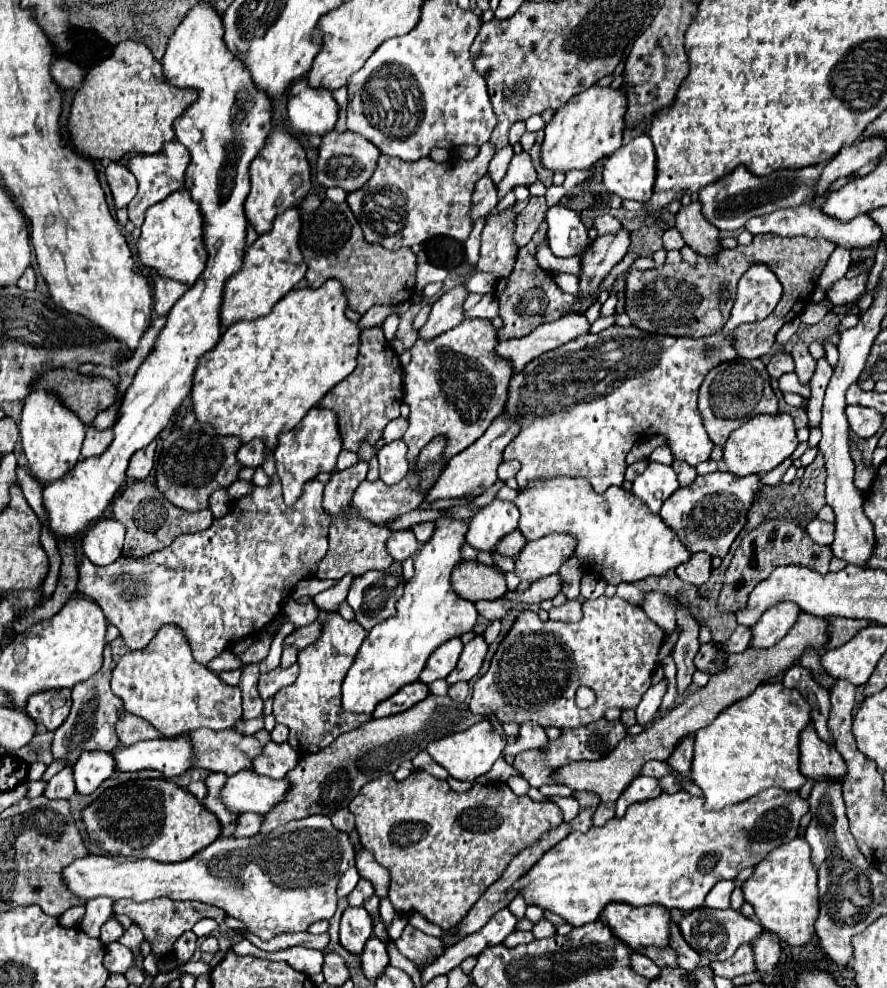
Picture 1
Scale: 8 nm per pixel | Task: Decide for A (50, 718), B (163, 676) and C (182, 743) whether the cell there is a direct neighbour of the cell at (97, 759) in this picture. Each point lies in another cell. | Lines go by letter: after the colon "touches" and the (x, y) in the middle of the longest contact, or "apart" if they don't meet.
A: apart
B: apart
C: touches (112, 761)

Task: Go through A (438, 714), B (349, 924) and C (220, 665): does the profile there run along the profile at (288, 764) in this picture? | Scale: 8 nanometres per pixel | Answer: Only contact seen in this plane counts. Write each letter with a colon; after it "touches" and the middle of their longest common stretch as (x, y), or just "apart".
A: touches (292, 768)
B: apart
C: apart

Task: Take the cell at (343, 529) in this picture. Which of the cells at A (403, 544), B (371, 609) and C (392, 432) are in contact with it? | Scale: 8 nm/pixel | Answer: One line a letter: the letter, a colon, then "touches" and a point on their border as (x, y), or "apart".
A: touches (387, 549)
B: touches (375, 571)
C: apart

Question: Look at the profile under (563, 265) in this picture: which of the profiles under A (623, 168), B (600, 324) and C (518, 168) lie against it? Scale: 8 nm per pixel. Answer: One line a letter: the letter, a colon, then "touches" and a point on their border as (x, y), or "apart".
A: apart
B: apart
C: apart

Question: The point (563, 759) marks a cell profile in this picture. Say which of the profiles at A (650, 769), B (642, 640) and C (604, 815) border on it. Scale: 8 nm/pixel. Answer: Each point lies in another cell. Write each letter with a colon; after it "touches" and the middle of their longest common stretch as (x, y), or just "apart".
A: apart
B: touches (583, 724)
C: apart

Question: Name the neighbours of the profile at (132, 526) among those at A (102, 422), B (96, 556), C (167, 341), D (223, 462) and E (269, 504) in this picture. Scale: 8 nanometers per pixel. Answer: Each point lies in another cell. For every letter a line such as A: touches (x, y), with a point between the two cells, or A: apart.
A: apart
B: touches (124, 530)
C: touches (113, 499)
D: touches (174, 504)
E: touches (170, 544)

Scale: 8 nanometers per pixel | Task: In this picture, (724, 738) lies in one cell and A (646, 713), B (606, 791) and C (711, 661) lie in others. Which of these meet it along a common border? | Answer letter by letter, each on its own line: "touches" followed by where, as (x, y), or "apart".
A: apart
B: touches (732, 704)
C: apart

